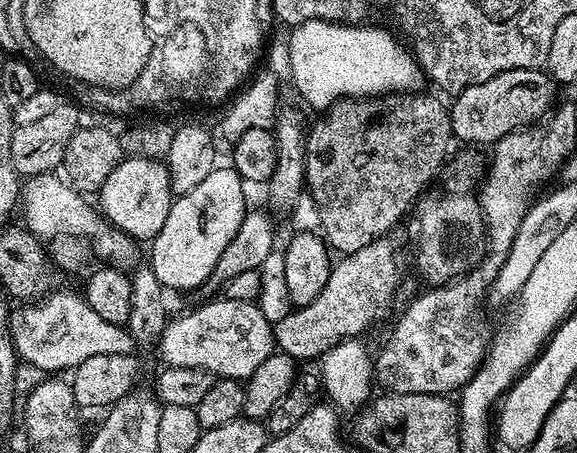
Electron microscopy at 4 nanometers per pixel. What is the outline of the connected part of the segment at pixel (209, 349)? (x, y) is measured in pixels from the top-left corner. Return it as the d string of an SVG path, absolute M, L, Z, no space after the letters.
M217 297L213 303L204 303L201 307L178 316L177 319L175 316L161 332L158 346L161 357L165 359L163 362L167 366L197 367L221 379L247 381L254 373L254 369L258 369L258 365L262 365L262 361L266 361L266 357L274 353L274 327L266 321L266 317L262 317L262 311L255 302L247 303Z

